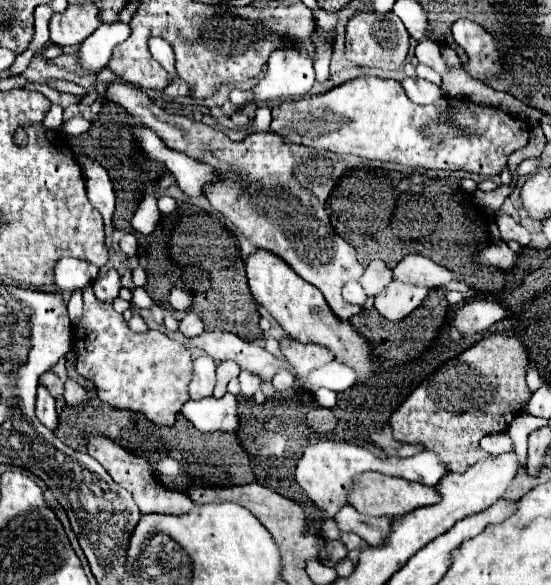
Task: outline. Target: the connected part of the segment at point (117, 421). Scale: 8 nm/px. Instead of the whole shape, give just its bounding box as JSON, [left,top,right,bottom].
[54,352,254,492]

